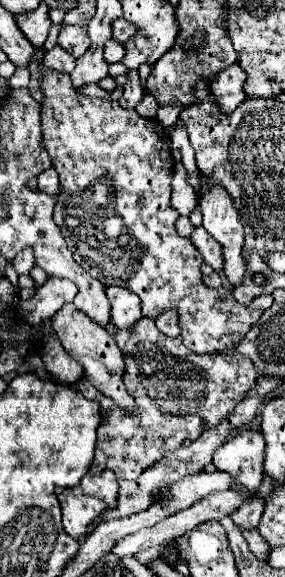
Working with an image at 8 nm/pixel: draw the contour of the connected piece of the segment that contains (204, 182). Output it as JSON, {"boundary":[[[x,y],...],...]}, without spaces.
{"boundary":[[[198,174],[198,180],[200,180],[200,210],[202,210],[202,216],[204,216],[204,228],[206,232],[216,238],[222,246],[224,246],[224,274],[228,276],[230,284],[232,286],[238,286],[242,282],[242,276],[244,276],[244,258],[242,258],[242,244],[244,244],[244,230],[242,230],[242,224],[238,220],[238,212],[234,208],[234,202],[232,202],[232,196],[228,194],[228,190],[220,184],[216,184],[212,178],[204,176],[204,174]]]}

